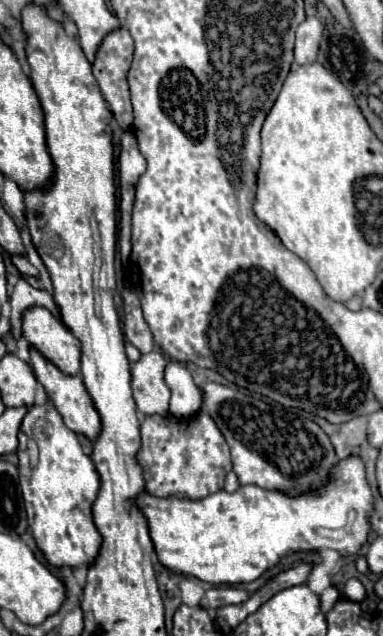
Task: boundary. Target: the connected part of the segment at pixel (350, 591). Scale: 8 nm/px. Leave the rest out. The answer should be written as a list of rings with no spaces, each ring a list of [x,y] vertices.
[[[351,578],[351,580],[347,580],[343,594],[347,599],[351,601],[361,602],[366,595],[366,591],[363,584],[359,582],[359,580]]]

